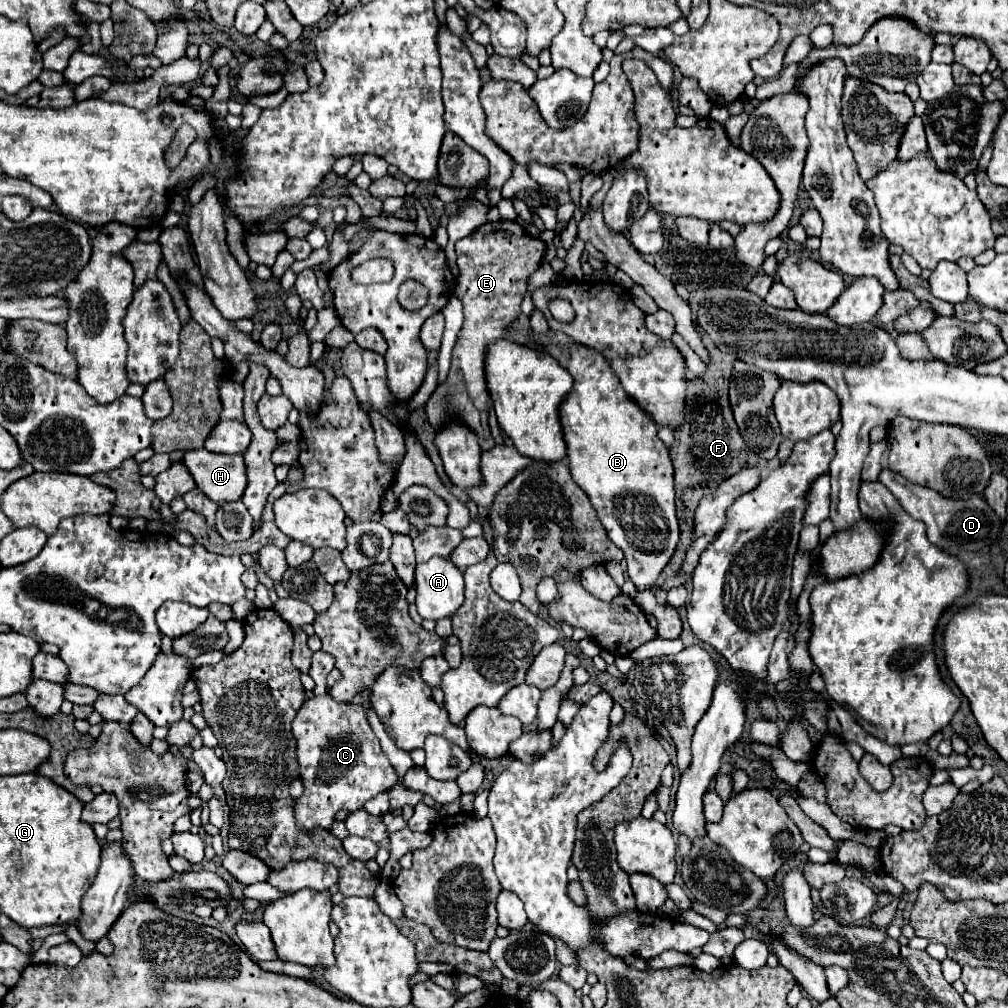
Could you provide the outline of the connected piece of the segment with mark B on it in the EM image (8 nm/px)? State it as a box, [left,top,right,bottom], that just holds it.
[530,332,680,590]

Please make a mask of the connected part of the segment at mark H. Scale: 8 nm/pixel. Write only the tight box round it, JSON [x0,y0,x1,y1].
[182,450,246,502]

